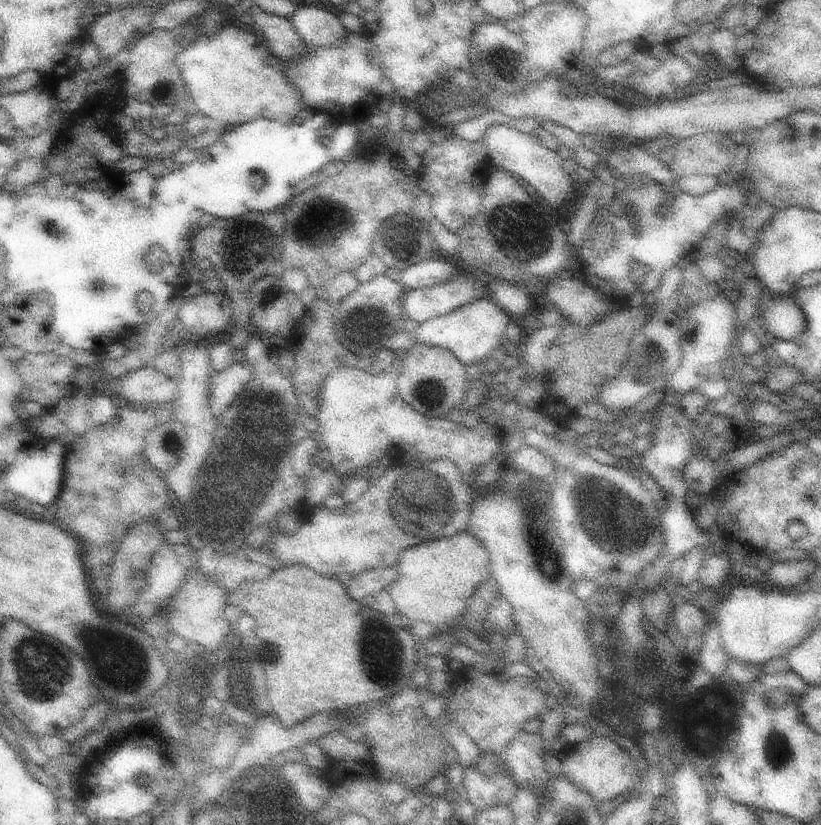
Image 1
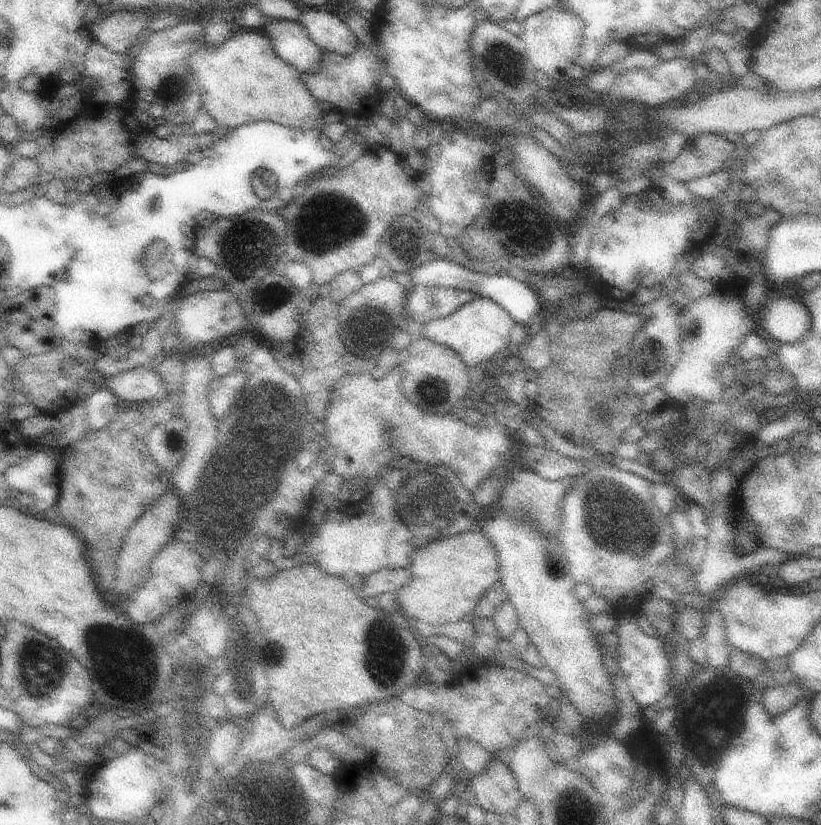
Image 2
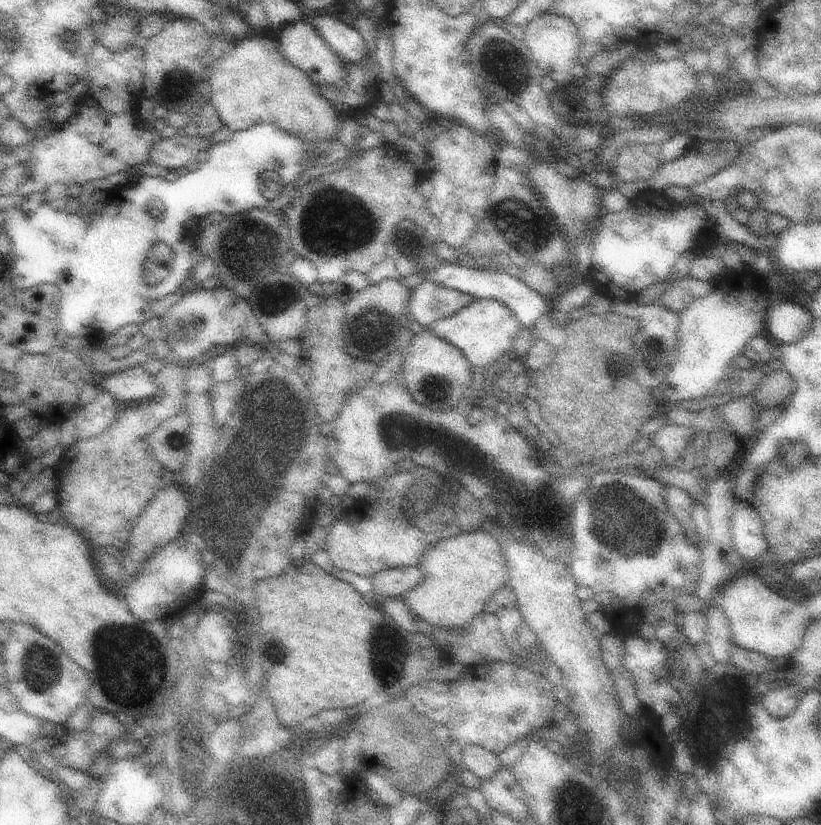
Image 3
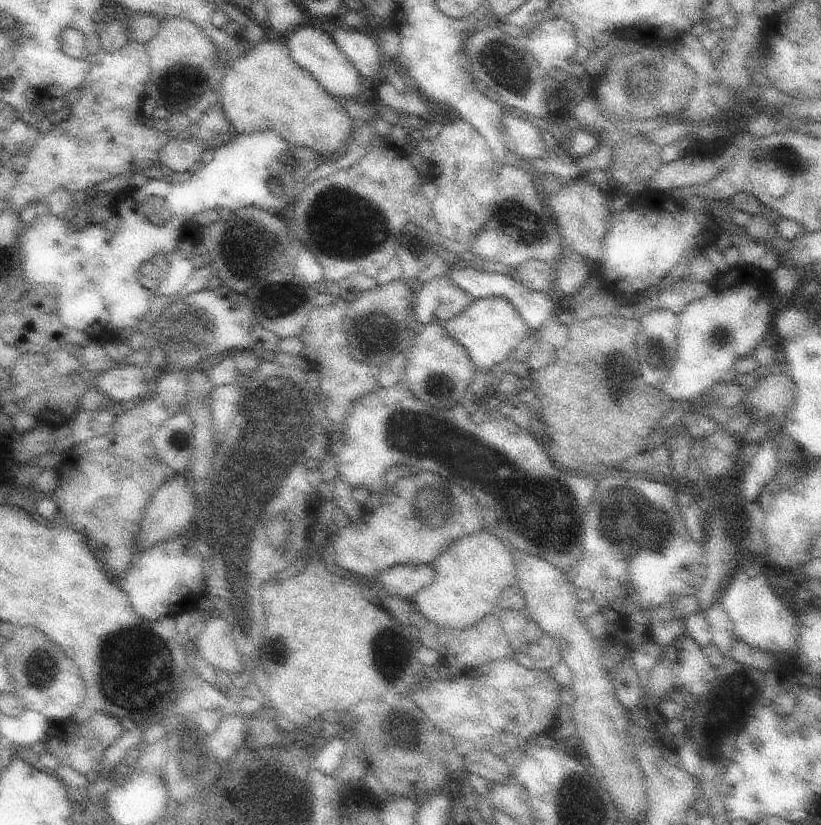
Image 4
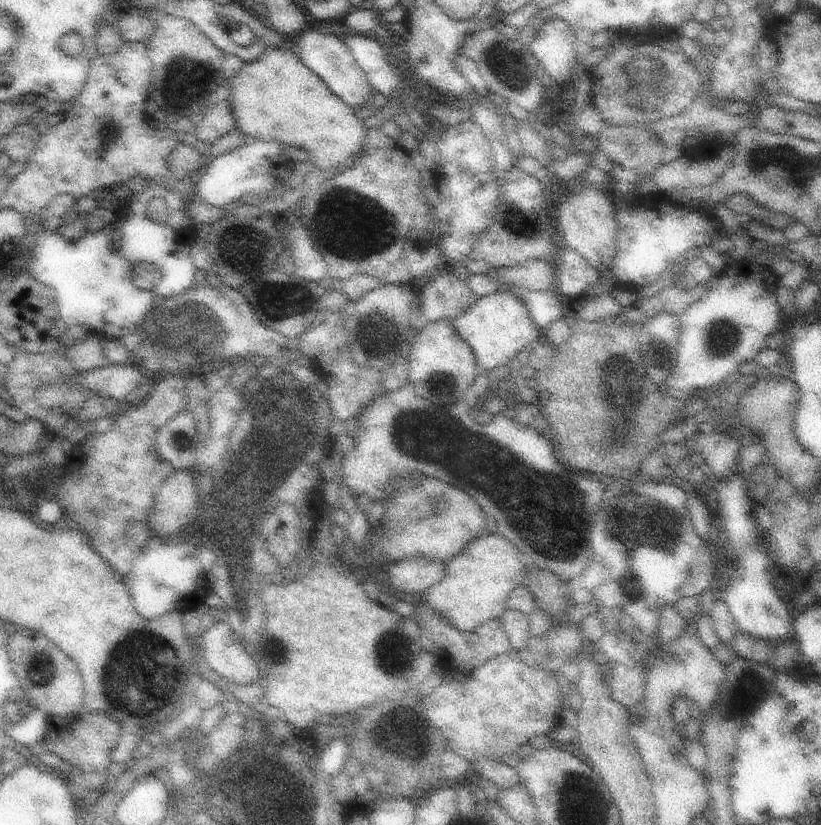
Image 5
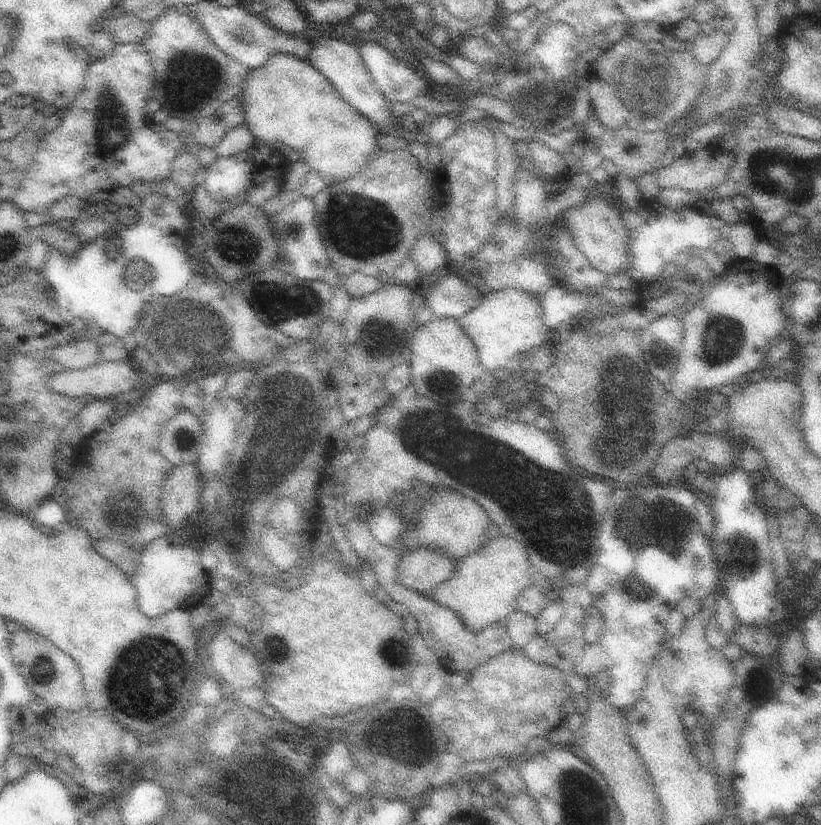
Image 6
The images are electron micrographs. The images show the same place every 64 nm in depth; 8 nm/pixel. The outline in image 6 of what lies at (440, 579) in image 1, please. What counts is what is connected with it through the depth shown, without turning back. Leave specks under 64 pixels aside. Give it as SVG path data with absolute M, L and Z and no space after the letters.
M507 536L485 542L475 554L457 560L457 572L443 584L439 584L431 598L445 608L457 612L459 620L473 632L481 632L487 626L505 622L511 614L519 610L517 596L531 588L531 564L527 560L527 550L521 542Z

